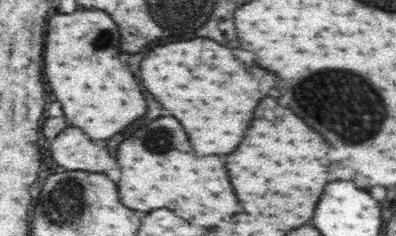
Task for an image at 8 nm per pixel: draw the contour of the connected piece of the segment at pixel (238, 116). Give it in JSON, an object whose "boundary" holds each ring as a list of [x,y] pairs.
{"boundary":[[[205,37],[153,47],[141,61],[141,79],[147,91],[181,121],[193,151],[205,155],[235,151],[249,129],[255,107],[277,81],[271,71],[247,67],[231,49]]]}

